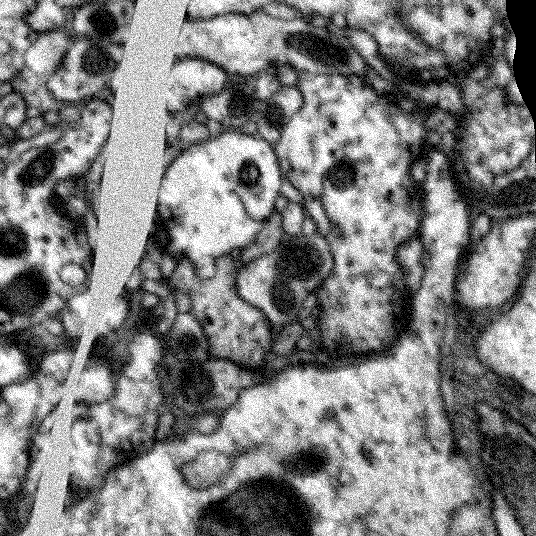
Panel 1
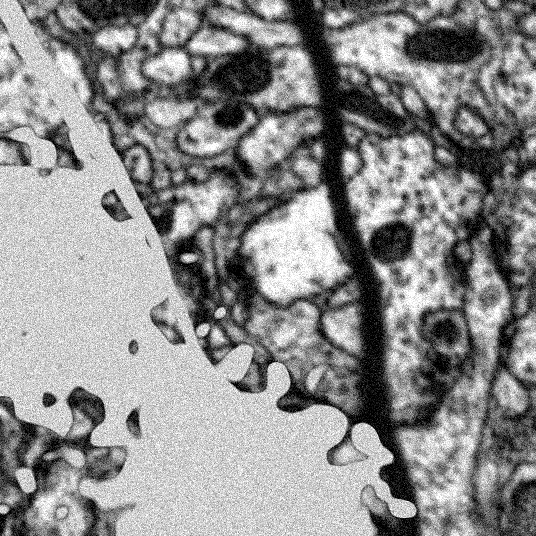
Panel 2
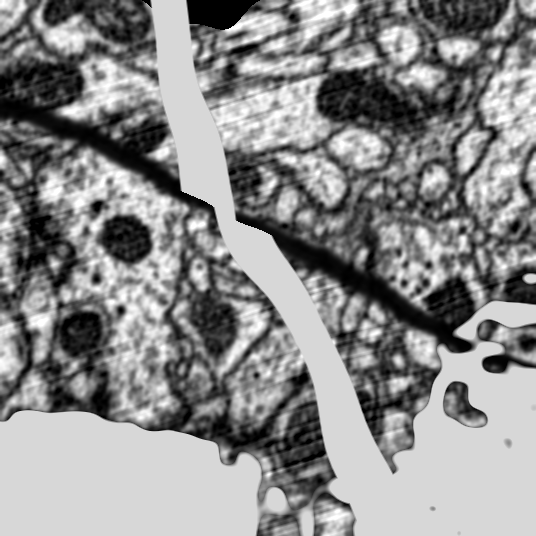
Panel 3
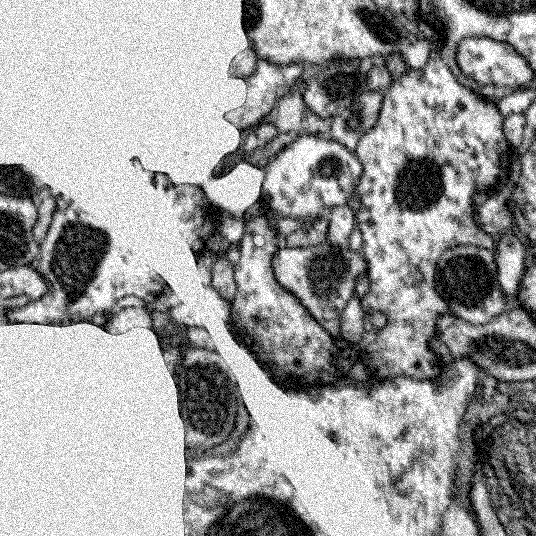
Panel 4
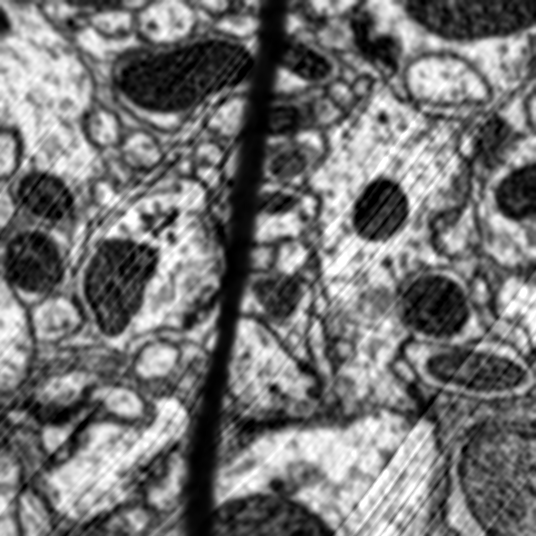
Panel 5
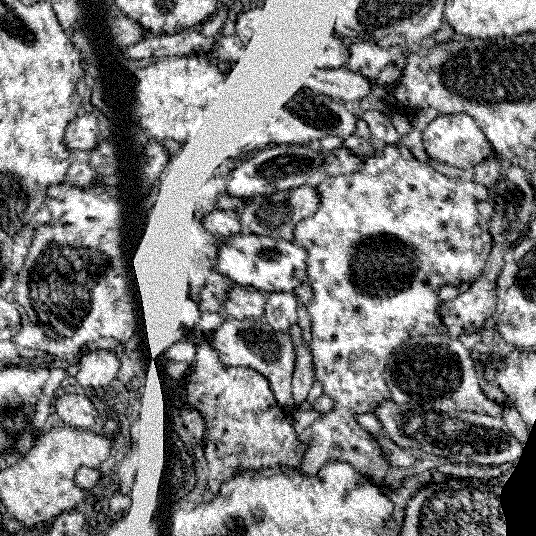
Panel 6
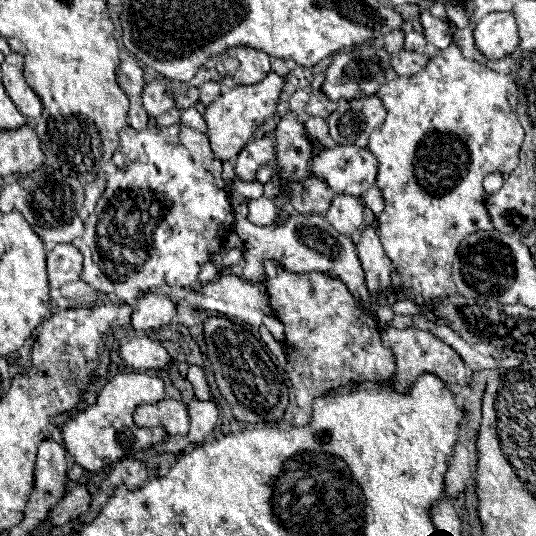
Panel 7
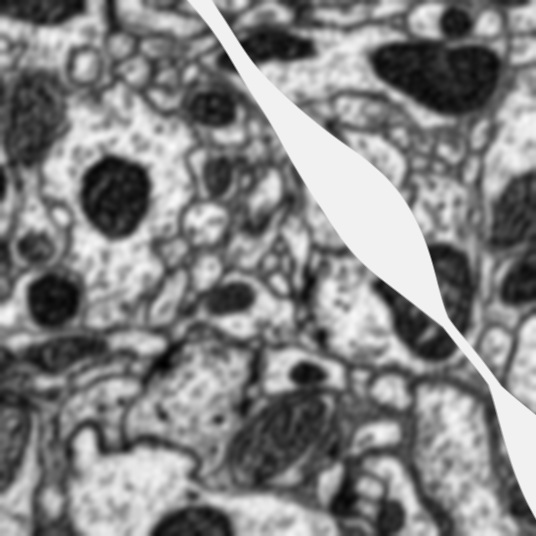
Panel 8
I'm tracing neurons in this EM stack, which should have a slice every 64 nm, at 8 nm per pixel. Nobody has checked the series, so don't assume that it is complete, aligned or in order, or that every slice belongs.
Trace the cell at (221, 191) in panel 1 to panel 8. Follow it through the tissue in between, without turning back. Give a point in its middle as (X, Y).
(206, 224)

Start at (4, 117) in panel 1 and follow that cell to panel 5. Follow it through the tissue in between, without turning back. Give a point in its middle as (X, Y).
(142, 153)

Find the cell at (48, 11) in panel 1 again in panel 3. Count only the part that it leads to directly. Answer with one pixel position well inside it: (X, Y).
(424, 77)

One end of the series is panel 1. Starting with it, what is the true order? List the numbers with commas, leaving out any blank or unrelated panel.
1, 2, 3, 4, 5, 6, 7, 8

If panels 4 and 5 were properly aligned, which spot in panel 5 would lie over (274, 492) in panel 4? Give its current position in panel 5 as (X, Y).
(281, 494)

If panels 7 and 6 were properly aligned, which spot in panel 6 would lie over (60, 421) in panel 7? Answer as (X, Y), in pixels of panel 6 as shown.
(0, 477)

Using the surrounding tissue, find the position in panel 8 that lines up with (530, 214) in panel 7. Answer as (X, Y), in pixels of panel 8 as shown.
(20, 242)

